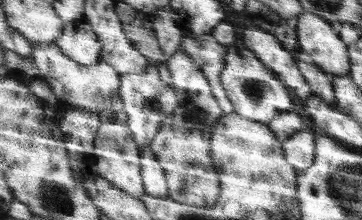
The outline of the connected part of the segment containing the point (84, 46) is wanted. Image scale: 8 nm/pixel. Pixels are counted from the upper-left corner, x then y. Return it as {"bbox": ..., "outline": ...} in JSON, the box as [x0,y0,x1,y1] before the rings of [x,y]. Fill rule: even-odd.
{"bbox":[56,17,104,65],"outline":[[[86,17],[68,22],[62,37],[56,42],[64,53],[84,65],[96,65],[103,59],[104,44]]]}

